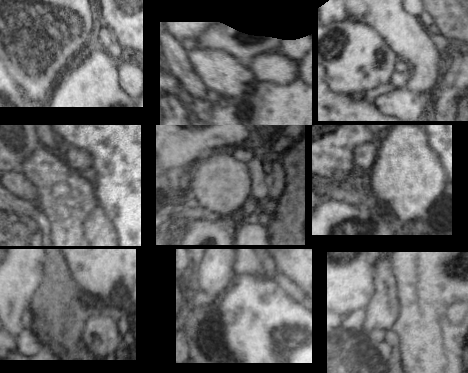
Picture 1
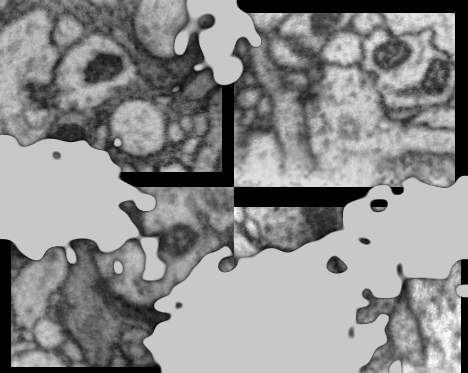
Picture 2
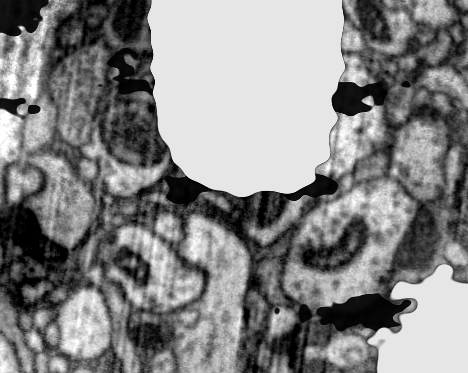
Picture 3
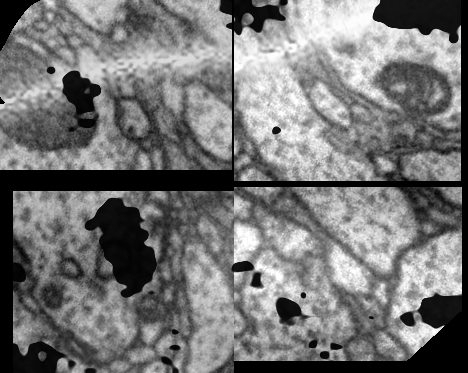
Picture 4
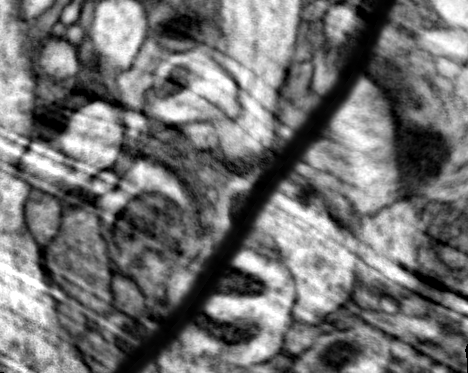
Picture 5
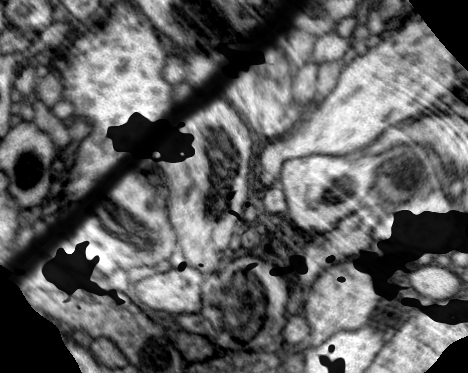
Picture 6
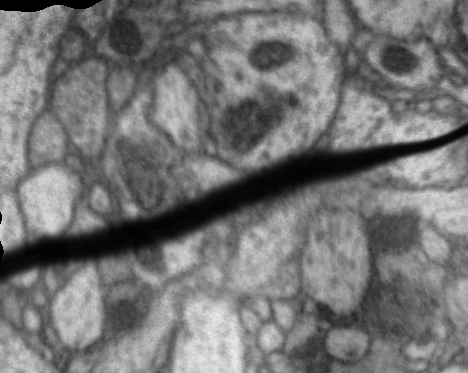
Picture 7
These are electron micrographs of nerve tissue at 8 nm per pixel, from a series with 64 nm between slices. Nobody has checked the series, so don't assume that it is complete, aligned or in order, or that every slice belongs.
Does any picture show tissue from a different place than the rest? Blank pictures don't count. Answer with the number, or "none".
4

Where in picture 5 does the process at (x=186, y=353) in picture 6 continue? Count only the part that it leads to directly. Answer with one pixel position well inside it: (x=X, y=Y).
(x=127, y=298)

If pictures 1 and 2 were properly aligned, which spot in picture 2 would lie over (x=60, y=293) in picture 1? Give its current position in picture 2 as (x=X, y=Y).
(x=89, y=292)

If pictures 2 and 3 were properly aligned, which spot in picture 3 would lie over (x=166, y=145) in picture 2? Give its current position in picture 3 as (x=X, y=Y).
(x=59, y=342)

